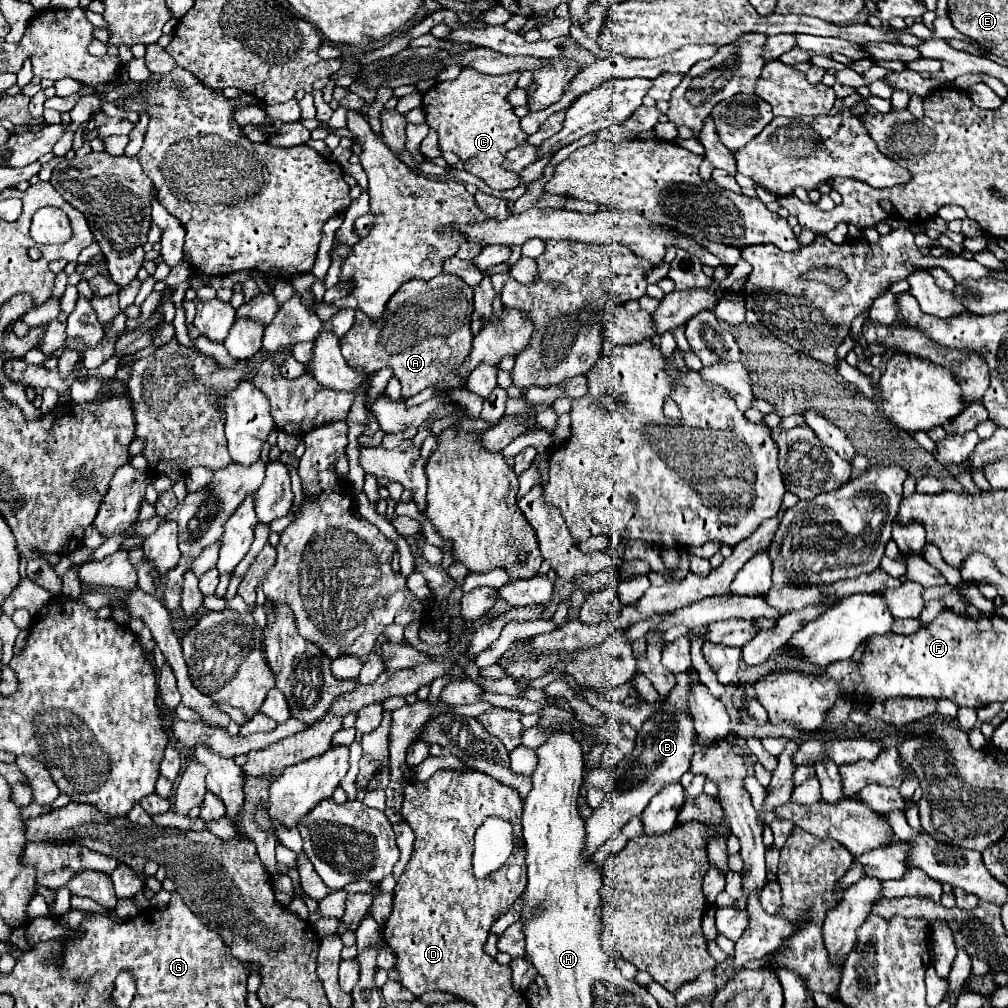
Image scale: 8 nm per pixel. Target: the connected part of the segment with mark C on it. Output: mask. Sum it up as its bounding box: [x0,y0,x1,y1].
[423,69,527,189]

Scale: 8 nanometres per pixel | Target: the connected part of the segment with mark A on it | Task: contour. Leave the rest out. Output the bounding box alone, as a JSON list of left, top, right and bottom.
[339,273,473,399]

